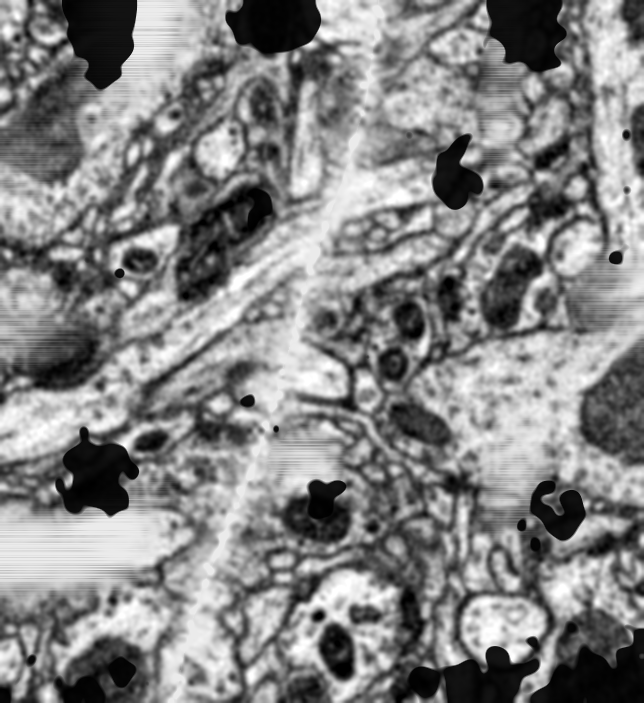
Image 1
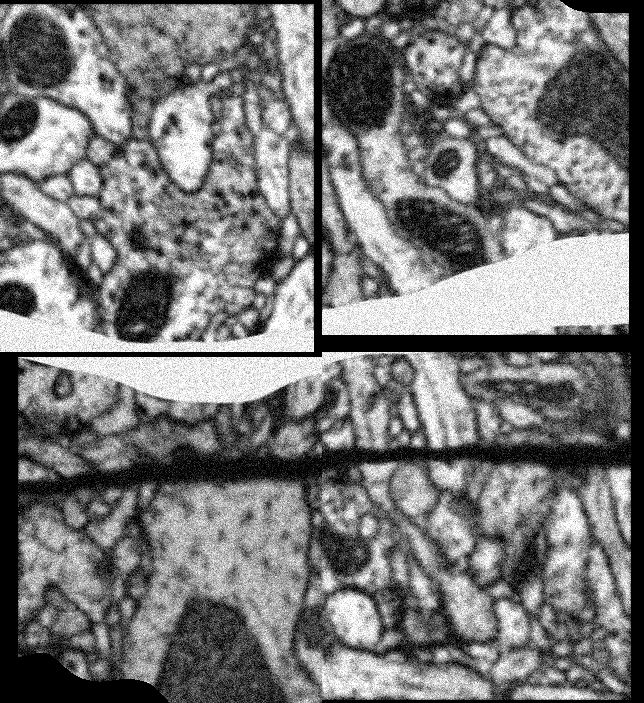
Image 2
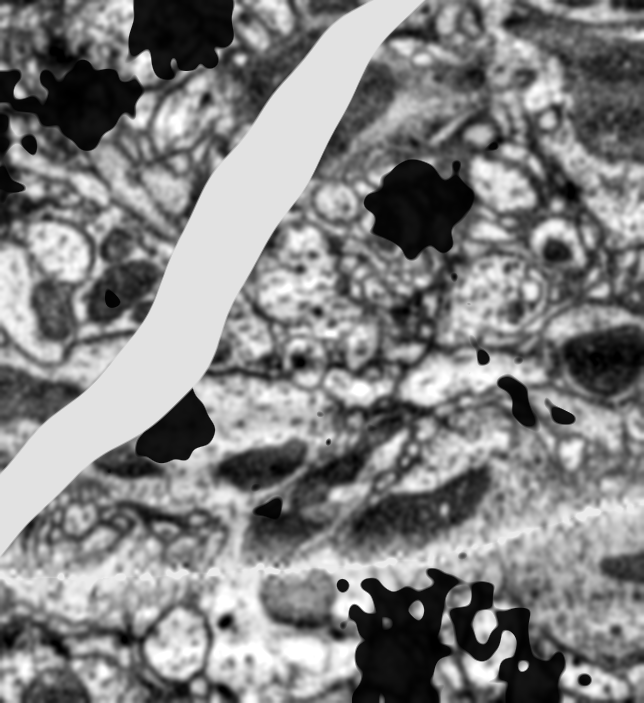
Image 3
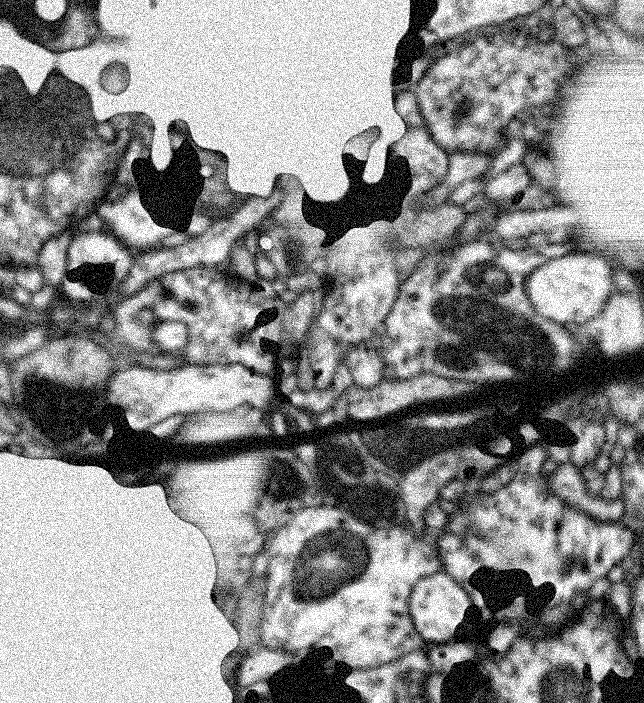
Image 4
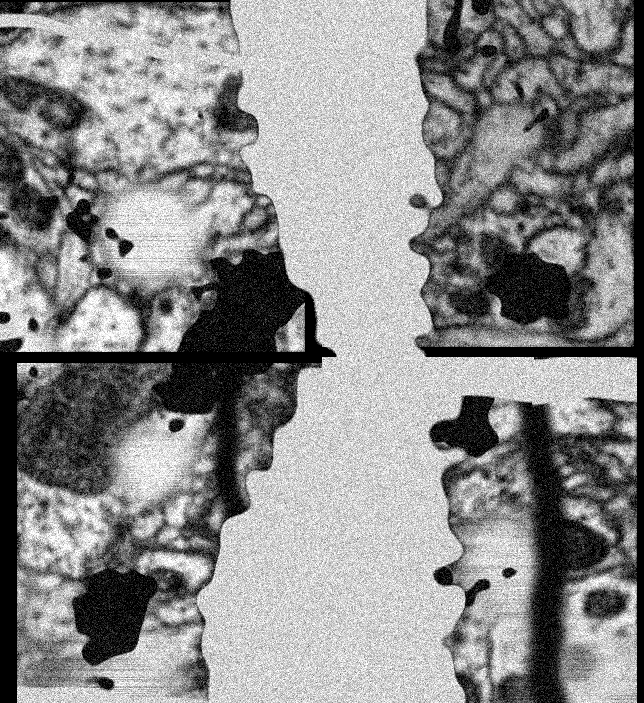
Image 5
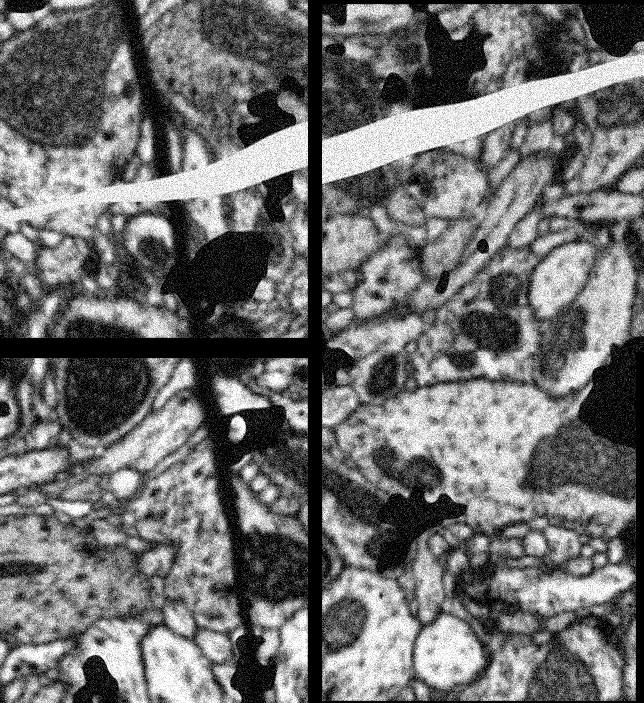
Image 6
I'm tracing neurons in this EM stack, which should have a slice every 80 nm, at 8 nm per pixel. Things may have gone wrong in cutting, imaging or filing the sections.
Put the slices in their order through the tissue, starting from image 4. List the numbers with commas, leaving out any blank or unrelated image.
4, 3, 6, 5, 2, 1

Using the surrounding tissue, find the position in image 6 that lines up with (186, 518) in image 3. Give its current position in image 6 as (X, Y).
(469, 529)

